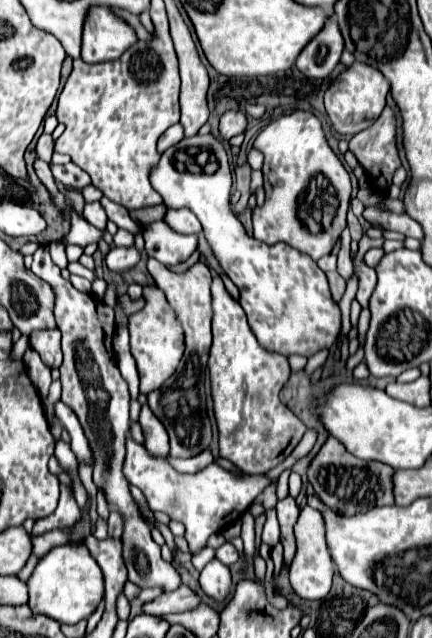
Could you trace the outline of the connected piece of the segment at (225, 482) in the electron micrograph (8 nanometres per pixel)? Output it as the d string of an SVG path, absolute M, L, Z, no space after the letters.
M132 437L126 439L126 459L122 471L124 477L144 493L150 511L162 511L172 521L180 521L186 527L184 537L192 555L198 555L200 549L206 547L210 535L220 531L228 517L242 515L252 505L254 497L270 483L264 475L246 475L238 479L218 463L208 465L200 473L182 475L174 471L164 459L150 457Z

